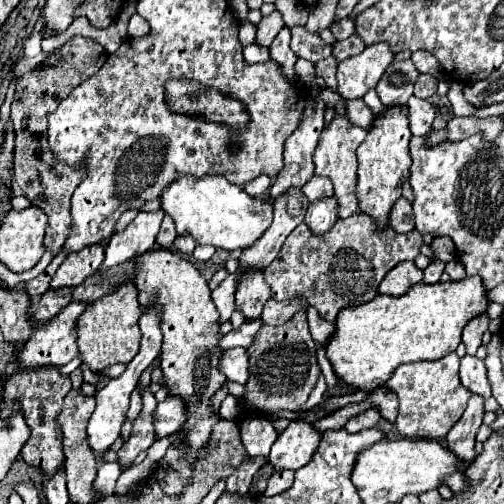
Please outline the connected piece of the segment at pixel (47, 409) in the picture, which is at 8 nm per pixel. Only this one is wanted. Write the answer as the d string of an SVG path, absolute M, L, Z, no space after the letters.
M37 368L37 370L21 370L15 372L11 378L7 378L3 388L3 420L9 420L13 412L13 404L19 404L19 412L23 412L23 418L27 426L31 428L31 436L25 442L21 450L21 458L43 472L45 478L55 476L55 472L63 466L63 446L61 446L61 428L57 424L57 416L63 406L63 398L71 390L71 378L63 376L59 368Z

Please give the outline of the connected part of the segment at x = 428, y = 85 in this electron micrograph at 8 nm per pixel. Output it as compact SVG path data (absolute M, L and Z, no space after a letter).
M421 74L417 78L417 84L415 84L415 96L419 98L429 98L437 92L437 80L433 76L427 76L427 74Z

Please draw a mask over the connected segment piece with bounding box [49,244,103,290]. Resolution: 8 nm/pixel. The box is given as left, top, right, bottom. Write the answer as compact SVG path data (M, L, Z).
M99 244L73 252L63 260L59 270L51 278L49 288L57 290L57 288L65 288L65 286L69 286L69 288L79 286L87 276L91 276L99 270L101 262L103 262L103 248Z

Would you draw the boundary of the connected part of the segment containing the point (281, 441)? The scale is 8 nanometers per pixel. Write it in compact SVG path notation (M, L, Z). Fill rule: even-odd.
M293 420L289 428L275 440L269 462L275 470L299 470L305 466L319 446L321 434L303 420Z

